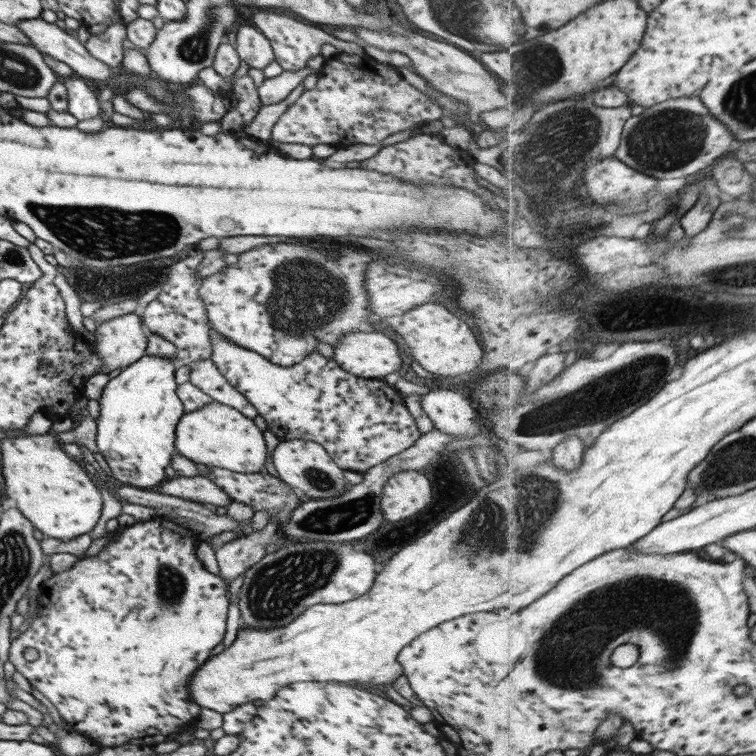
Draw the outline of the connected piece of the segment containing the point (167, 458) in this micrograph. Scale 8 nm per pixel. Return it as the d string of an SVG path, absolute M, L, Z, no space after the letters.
M145 354L110 379L103 390L99 400L100 415L96 419L96 448L112 472L111 480L118 480L120 485L130 485L146 491L158 486L167 477L165 468L170 465L172 456L176 454L175 431L180 418L185 414L183 403L177 396L174 372L176 366L172 363L172 359Z

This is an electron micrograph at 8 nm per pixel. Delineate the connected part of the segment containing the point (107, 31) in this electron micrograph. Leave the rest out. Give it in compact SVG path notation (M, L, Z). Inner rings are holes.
M116 20L109 23L109 27L103 29L102 33L92 35L83 46L96 60L118 67L118 64L123 62L123 42L126 36L126 24Z

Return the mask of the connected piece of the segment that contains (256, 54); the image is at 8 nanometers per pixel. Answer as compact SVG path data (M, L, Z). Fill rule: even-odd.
M252 25L236 28L236 52L241 60L254 68L266 68L275 60L270 42L259 29Z

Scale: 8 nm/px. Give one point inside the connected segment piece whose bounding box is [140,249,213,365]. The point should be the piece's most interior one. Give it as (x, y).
(178, 314)

